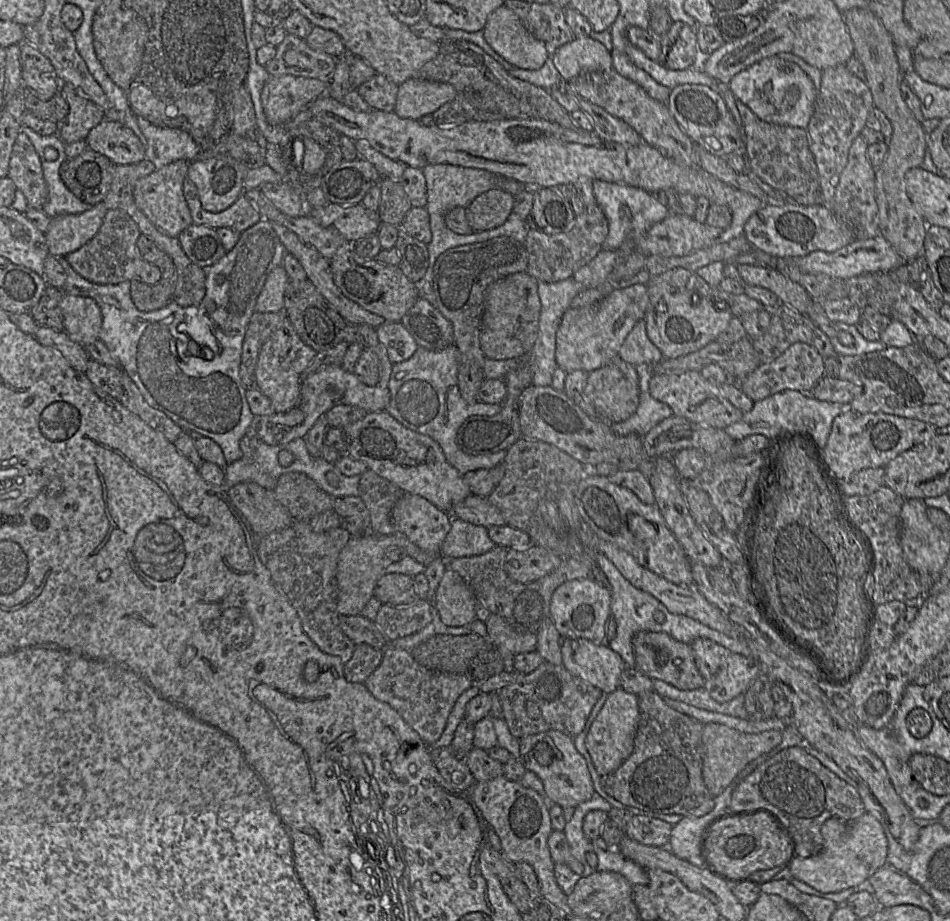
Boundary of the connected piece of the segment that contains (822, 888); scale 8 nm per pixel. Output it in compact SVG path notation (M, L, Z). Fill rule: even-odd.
M867 812L853 821L832 817L822 825L821 834L822 850L807 858L795 855L789 866L794 878L819 892L833 893L855 887L872 876L886 860L888 843L884 830Z

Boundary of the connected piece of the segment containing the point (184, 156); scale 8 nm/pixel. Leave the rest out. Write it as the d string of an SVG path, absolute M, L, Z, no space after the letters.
M135 115L137 124L146 137L145 159L159 169L177 160L193 161L201 152L197 141L184 129L155 125Z

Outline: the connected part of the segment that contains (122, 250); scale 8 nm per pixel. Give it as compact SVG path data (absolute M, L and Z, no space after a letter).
M108 210L98 232L79 249L67 254L65 259L79 275L95 284L118 284L130 280L156 284L161 272L156 265L141 257L136 245L140 235L137 224L124 210Z

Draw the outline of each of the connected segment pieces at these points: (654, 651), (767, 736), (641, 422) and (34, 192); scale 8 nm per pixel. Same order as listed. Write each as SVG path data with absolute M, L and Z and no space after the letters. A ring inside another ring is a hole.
M640 631L632 639L634 668L651 679L659 679L680 690L695 690L705 685L705 679L697 669L689 644L675 640L664 632Z
M705 724L702 733L702 776L710 794L713 797L720 795L749 763L774 749L781 741L782 732L777 730L749 734L723 724Z
M637 367L642 370L640 377L640 396L636 411L627 420L610 423L611 431L618 436L638 434L644 437L653 427L673 415L672 409L665 403L653 398L648 391L651 373L650 367Z
M22 131L13 145L7 176L15 184L16 190L23 193L28 209L42 210L48 189L41 161L30 139Z

